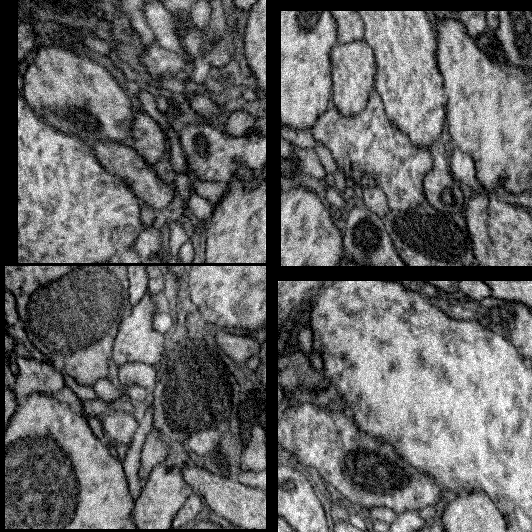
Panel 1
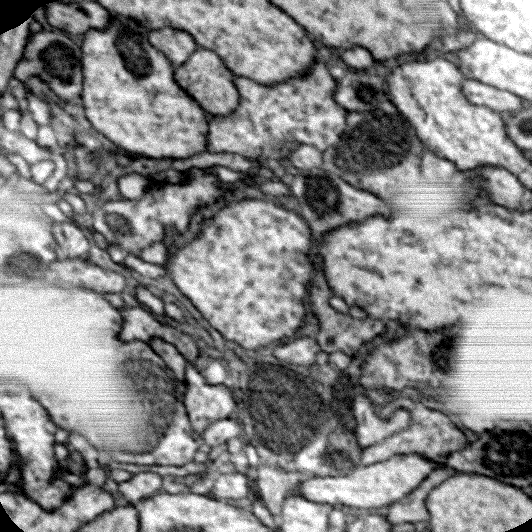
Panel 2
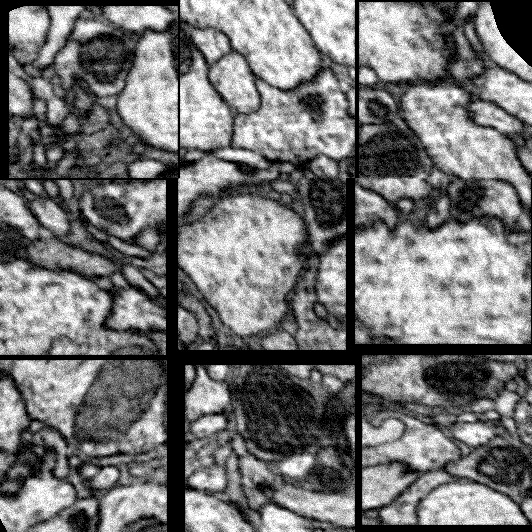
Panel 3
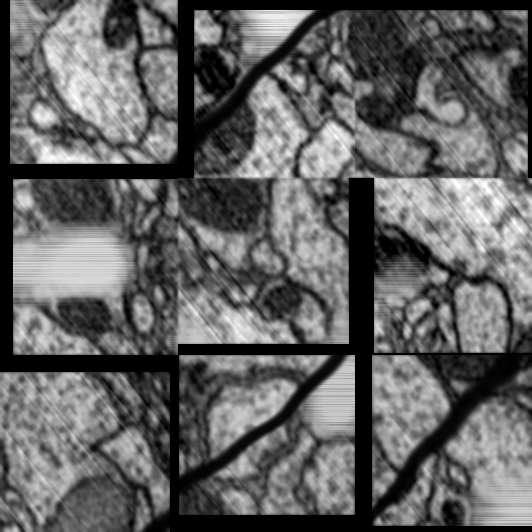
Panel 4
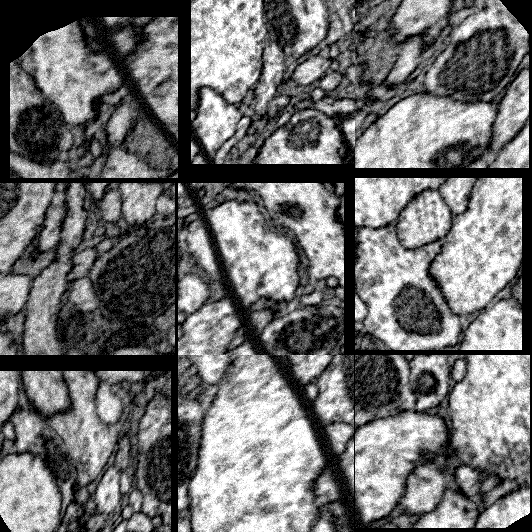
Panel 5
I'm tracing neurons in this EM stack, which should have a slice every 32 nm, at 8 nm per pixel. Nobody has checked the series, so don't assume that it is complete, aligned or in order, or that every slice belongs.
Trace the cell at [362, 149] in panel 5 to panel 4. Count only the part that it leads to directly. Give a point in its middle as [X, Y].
[92, 56]

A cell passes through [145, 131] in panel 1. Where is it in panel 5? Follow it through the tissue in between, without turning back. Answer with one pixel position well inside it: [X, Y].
[311, 71]

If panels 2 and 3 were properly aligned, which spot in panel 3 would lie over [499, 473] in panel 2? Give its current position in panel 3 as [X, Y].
[491, 482]

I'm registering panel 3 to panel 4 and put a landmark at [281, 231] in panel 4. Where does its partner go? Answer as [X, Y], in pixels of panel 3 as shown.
[441, 154]

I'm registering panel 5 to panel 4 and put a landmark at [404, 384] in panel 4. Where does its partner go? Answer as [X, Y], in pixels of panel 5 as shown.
[497, 243]

